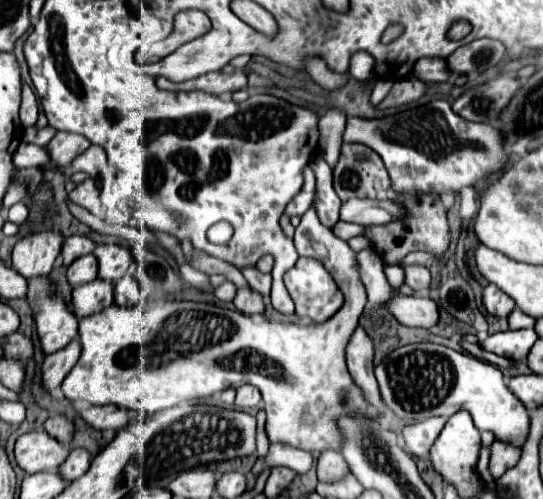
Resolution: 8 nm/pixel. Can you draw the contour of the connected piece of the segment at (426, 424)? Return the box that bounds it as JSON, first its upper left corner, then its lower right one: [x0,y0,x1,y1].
[402,416,446,456]

